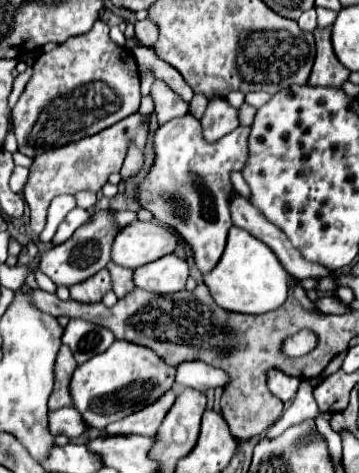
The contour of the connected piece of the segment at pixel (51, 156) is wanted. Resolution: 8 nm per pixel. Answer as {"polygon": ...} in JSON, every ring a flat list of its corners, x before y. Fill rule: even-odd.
{"polygon":[[133,113,127,119,115,123,115,127,107,127,107,131,101,131,97,135,91,135,87,139,79,139,75,143,69,143,59,149,51,149,47,153,41,153,33,159,33,165,29,167,29,181,25,185,23,197,31,209,31,221,29,229,33,235,41,235,47,221,47,207,53,197,57,195,77,195,79,191,93,191,97,193,109,179,111,173,119,173,127,149,133,143,139,151,145,151,149,137,149,119,145,119,141,113]]}

